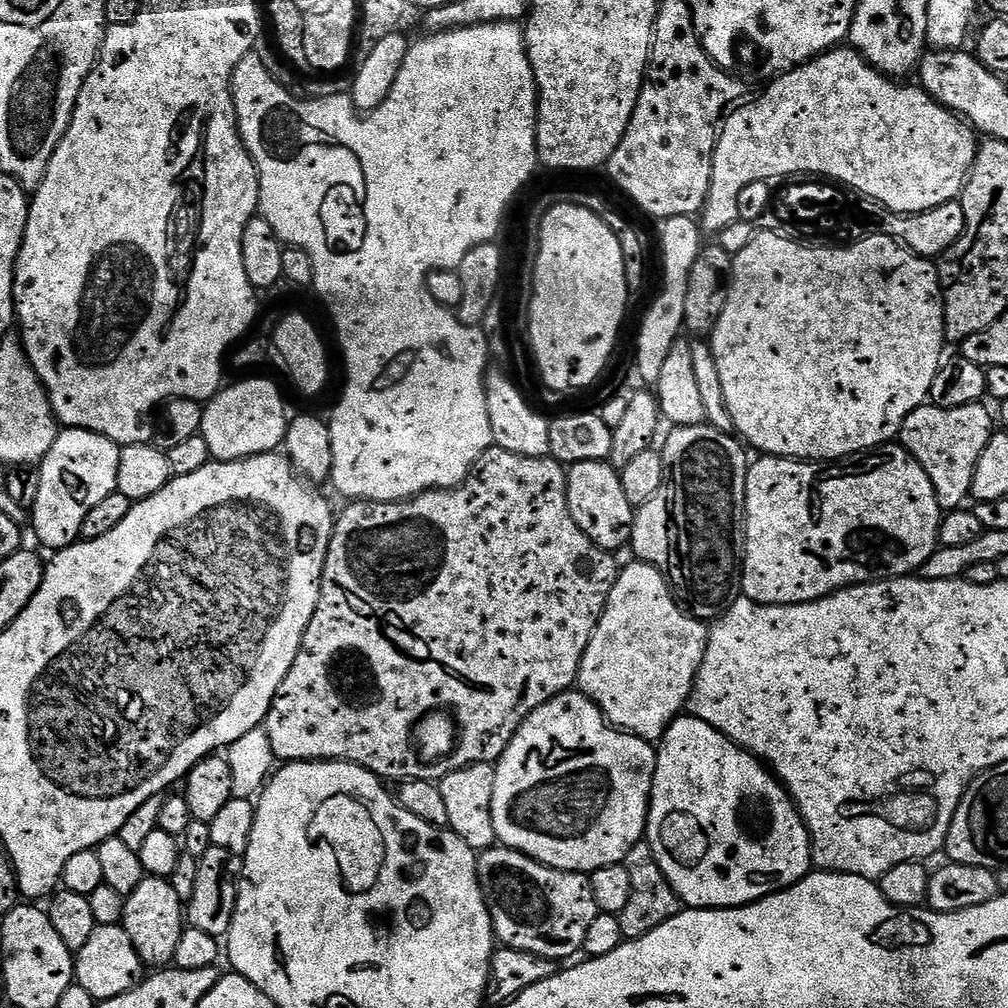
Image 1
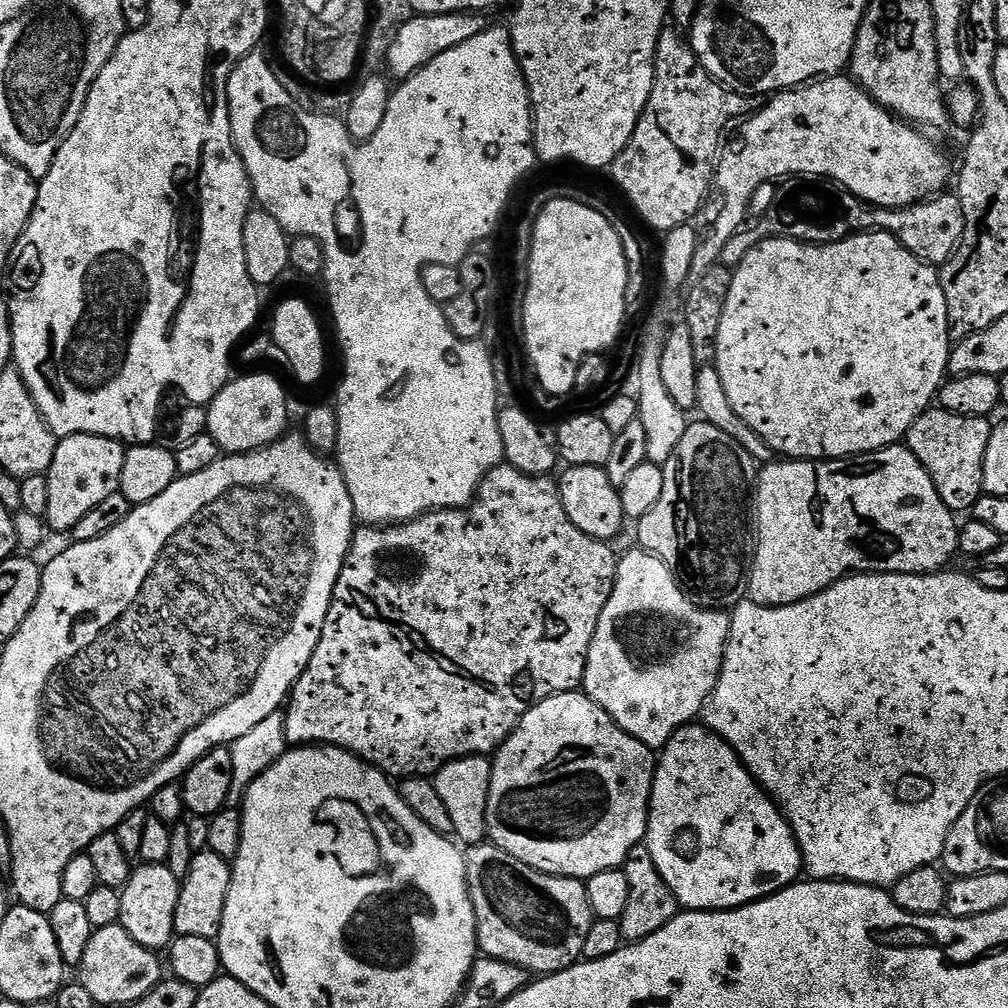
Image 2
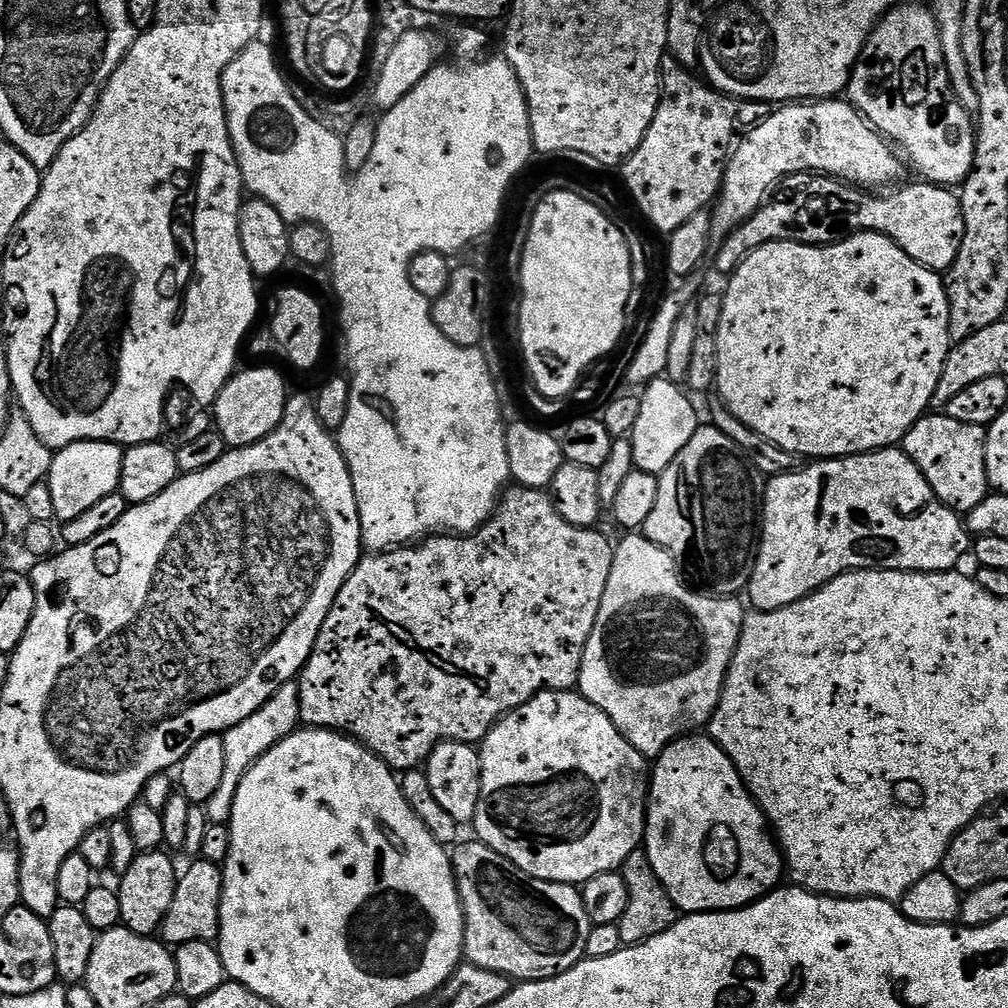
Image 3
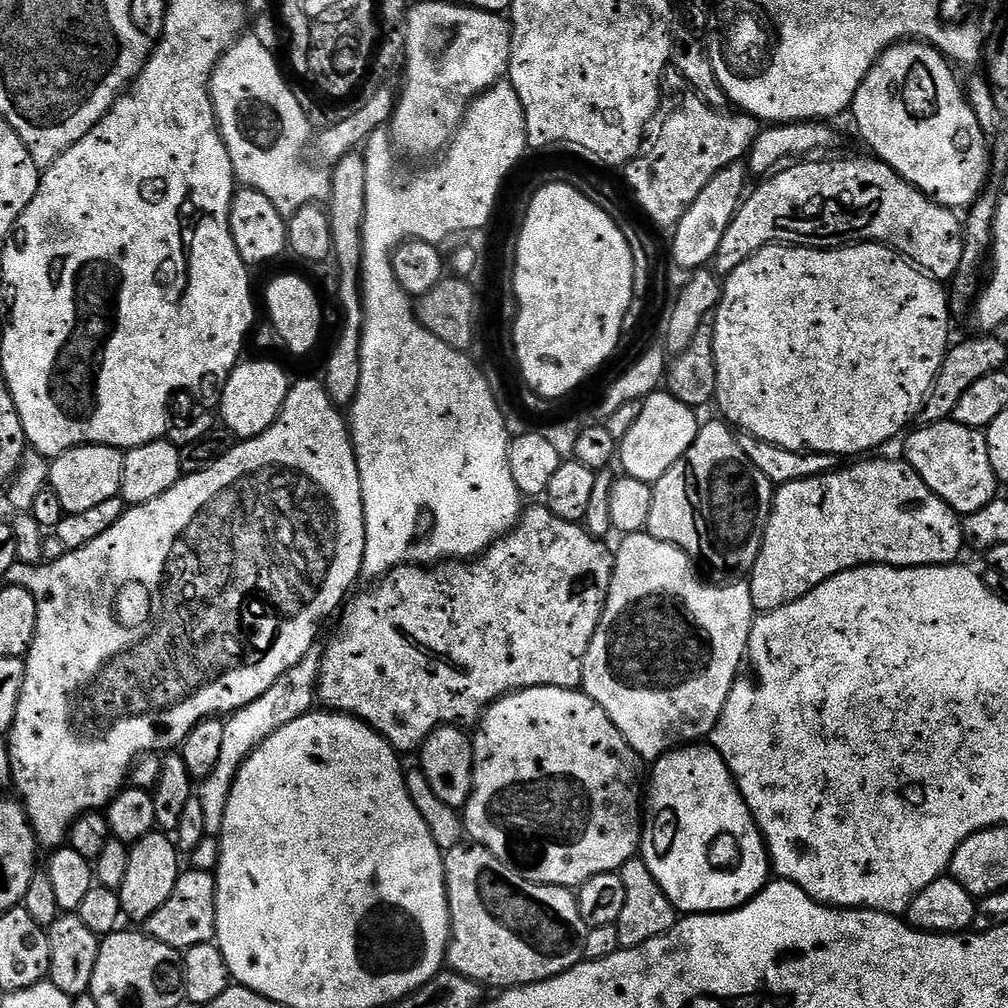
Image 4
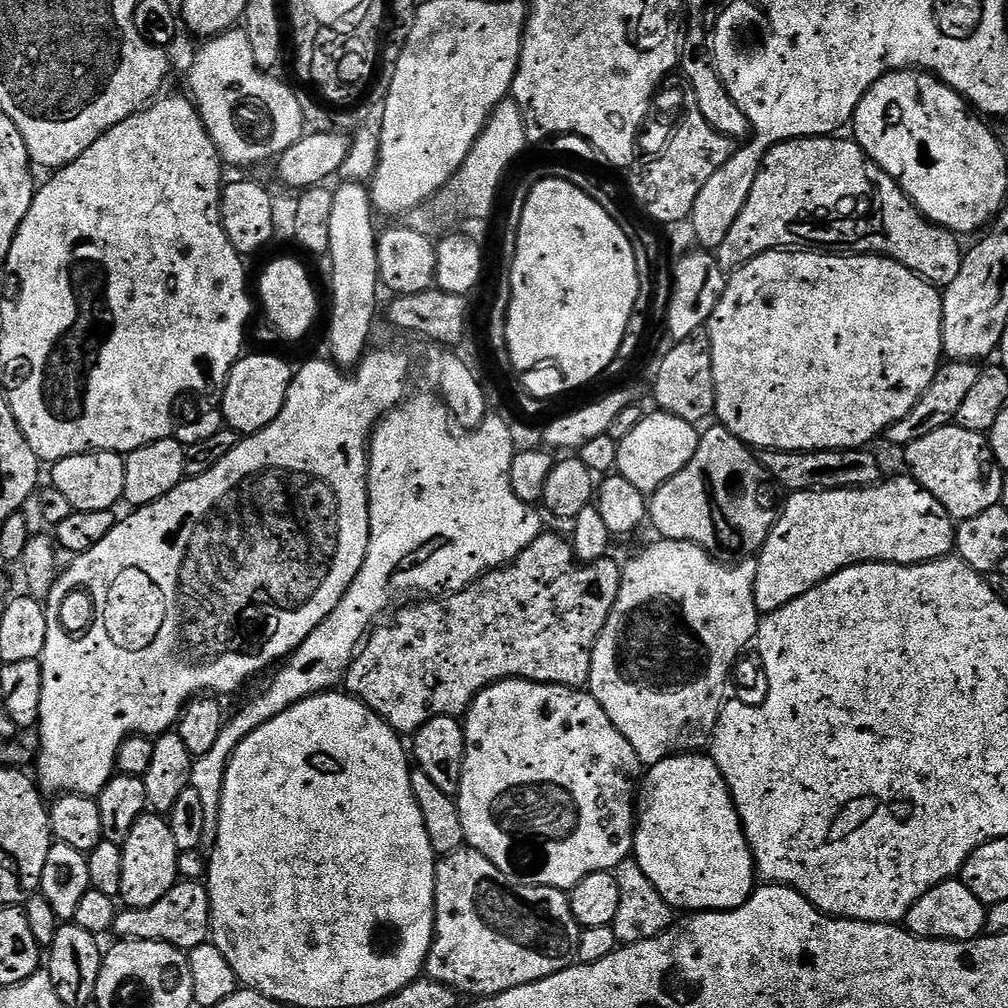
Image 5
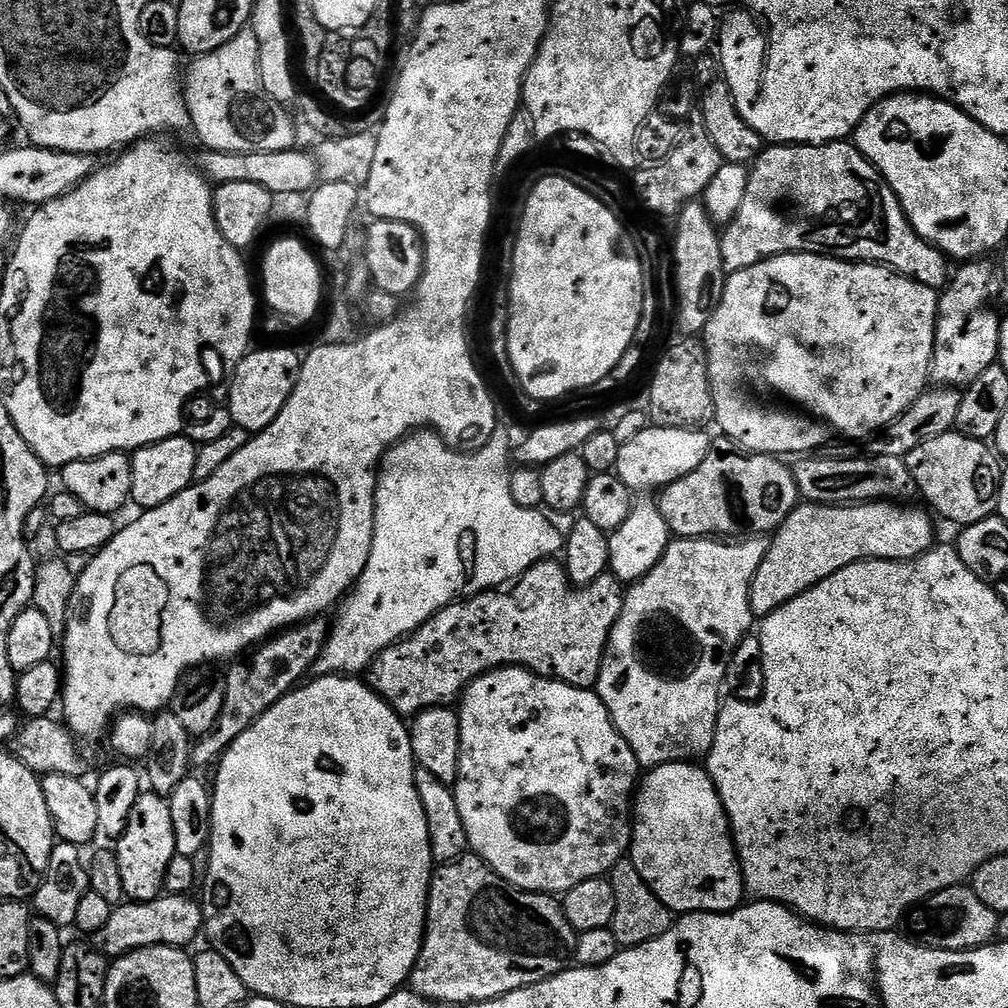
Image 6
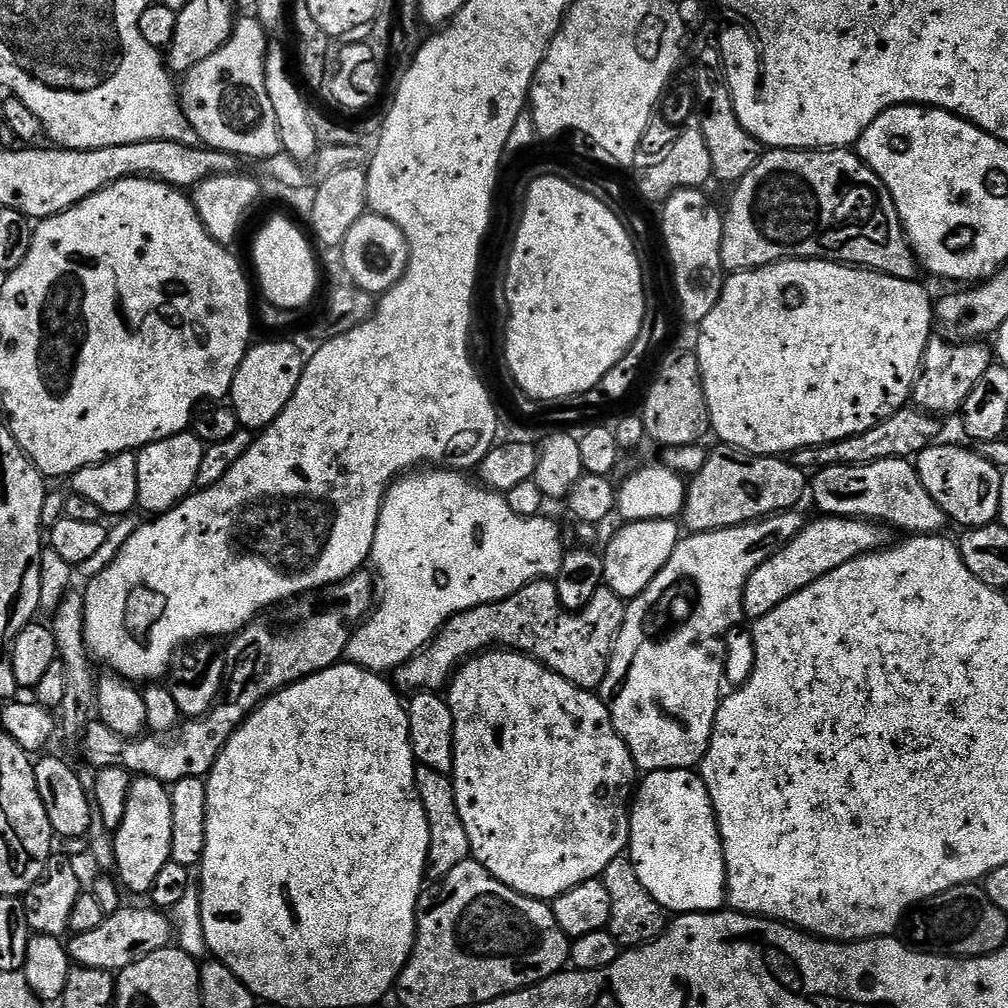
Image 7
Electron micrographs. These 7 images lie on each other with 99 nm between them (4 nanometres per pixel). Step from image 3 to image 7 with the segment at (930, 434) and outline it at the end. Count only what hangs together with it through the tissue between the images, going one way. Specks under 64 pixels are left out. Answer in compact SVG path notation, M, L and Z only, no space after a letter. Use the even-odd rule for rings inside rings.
M933 443L931 448L922 450L916 457L916 473L918 478L922 478L922 486L930 493L930 498L942 506L942 510L954 525L961 524L961 529L971 530L981 528L984 524L993 523L1000 515L1000 491L1002 490L1001 469L995 468L985 456L981 456L979 451L968 448L959 448L956 444Z

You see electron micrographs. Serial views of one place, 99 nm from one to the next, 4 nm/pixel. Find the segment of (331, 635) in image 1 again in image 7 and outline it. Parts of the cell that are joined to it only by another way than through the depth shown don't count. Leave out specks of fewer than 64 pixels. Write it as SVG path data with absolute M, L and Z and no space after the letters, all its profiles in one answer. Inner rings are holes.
M548 578L535 580L509 600L483 604L450 618L440 627L431 644L395 668L394 684L404 694L435 692L443 689L456 669L473 656L489 650L515 650L530 654L551 672L569 680L575 688L596 690L608 673L608 659L612 656L625 611L625 601L611 589L602 587L581 612L567 612L560 605L555 583Z

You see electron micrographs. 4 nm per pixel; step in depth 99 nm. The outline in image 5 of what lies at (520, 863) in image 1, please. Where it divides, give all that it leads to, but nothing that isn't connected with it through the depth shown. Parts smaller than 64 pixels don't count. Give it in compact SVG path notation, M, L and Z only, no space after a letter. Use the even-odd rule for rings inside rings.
M467 846L449 856L439 857L436 865L436 936L432 940L432 948L428 952L427 979L442 982L453 988L458 994L469 992L472 998L487 998L502 994L506 990L514 990L518 986L533 984L542 978L550 978L562 970L571 968L573 964L577 963L576 955L582 929L574 918L568 898L569 893L559 888L535 888L534 886L509 884L506 874L502 874L502 870L498 870L498 866L494 866L494 862L490 862L490 858L486 858L480 852L475 852Z

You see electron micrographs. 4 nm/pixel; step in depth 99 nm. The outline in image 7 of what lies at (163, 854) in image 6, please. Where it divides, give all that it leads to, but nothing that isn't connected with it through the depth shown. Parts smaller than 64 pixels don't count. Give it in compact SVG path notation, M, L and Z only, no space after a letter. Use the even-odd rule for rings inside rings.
M137 775L126 798L126 814L114 829L112 841L116 855L114 872L125 889L128 887L132 892L151 893L162 866L166 866L166 862L172 858L170 837L173 831L174 810L170 810L169 789L154 778Z

